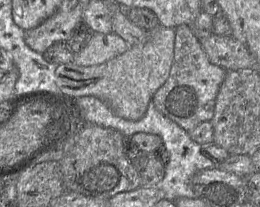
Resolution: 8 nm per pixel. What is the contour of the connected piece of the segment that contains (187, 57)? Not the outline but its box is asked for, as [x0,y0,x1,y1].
[153,25,227,131]

